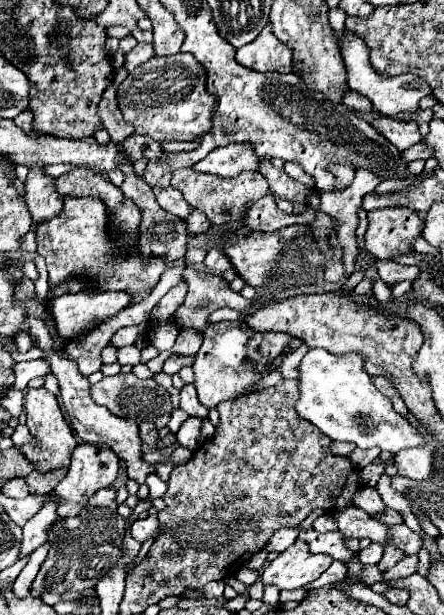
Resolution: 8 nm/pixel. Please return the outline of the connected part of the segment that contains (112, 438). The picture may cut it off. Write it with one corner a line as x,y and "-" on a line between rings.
31,314
25,316
25,322
27,322
27,332
33,340
33,346
37,346
39,350
43,350
43,358
49,362
51,366
51,374
59,380
59,388
61,388
61,398
63,398
63,404
65,404
65,410
71,418
71,426
73,430
77,432
77,436
83,440
83,442
89,442
93,444
93,440
97,444
107,444
119,458
123,458
127,462
127,476
133,478
135,482
143,484
145,482
145,476
155,472
153,470
153,464
147,464
141,460
141,438
139,438
139,426
131,420
125,420
125,418
119,418
115,414
111,414
107,408
99,406
93,402
91,398
91,384
89,384
89,378
83,376
79,370
77,370
77,364
71,360
71,358
63,358
61,356
61,348
55,348
55,338
51,334
51,328
47,324
45,318
35,318

